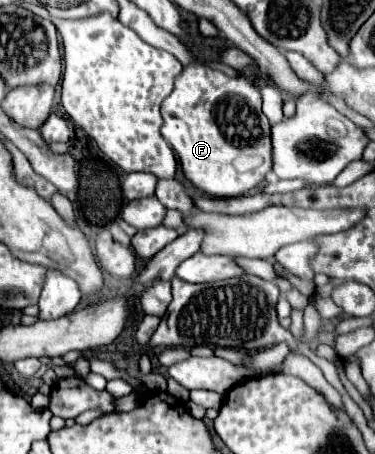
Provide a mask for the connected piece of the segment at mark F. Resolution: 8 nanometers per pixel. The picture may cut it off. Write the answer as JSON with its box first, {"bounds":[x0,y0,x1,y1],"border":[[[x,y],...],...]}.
{"bounds":[161,57,271,197],"border":[[[197,57],[175,77],[171,95],[161,103],[161,135],[177,153],[185,177],[211,197],[239,197],[257,187],[271,169],[271,125],[261,111],[259,87],[247,77],[229,77]]]}

